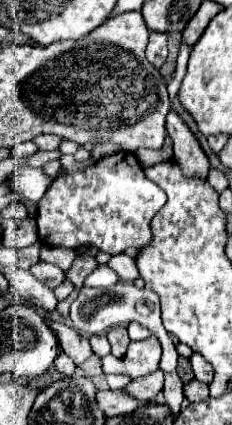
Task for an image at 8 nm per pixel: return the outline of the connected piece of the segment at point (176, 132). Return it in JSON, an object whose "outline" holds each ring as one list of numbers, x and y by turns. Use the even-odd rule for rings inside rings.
{"outline":[[170,109,166,117,166,129,174,143,174,159,178,161,184,175,206,179,210,167,208,157,202,151,196,135,190,131,190,127,182,121,182,117,174,109]]}

